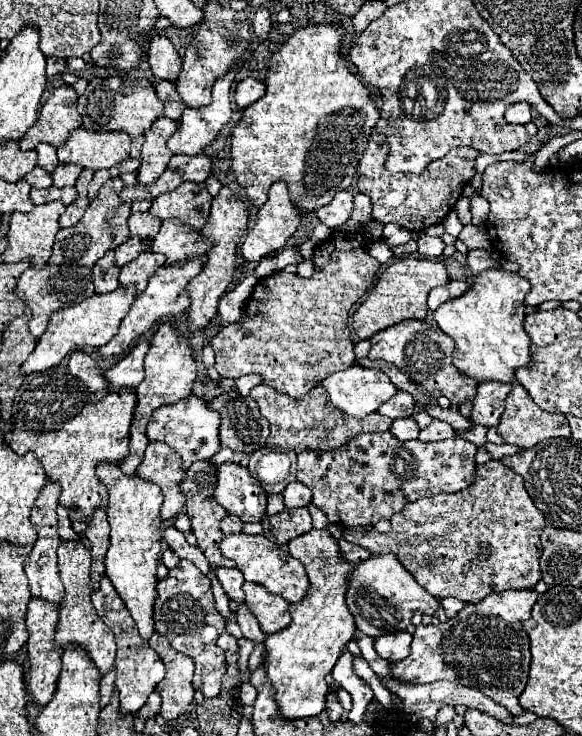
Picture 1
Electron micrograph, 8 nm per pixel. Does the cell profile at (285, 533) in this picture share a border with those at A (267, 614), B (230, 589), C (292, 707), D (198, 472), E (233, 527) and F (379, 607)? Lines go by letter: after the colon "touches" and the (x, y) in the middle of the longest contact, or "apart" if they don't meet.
A: apart
B: apart
C: touches (297, 537)
D: apart
E: apart
F: apart

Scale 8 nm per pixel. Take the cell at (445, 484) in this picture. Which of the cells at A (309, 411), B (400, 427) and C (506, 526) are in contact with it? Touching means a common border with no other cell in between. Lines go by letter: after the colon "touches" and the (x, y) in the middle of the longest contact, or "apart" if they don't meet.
A: touches (345, 445)
B: touches (401, 439)
C: touches (438, 493)

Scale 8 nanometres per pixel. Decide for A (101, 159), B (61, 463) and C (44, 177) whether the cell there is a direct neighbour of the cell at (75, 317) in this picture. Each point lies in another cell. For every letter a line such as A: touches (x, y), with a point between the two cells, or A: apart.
A: apart
B: touches (47, 369)
C: apart

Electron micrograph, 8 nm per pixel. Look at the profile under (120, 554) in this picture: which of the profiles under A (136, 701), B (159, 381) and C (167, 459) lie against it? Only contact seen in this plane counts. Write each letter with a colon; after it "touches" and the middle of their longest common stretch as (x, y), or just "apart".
A: touches (126, 608)
B: touches (123, 471)
C: touches (160, 491)

